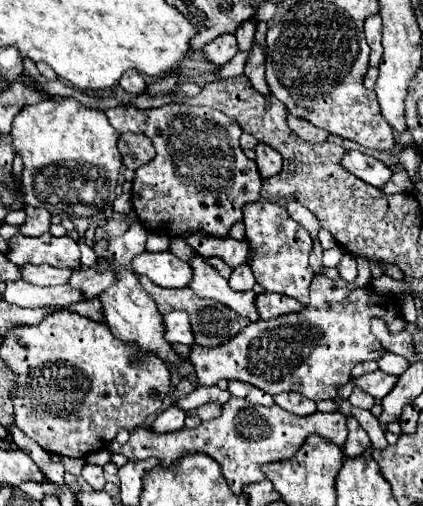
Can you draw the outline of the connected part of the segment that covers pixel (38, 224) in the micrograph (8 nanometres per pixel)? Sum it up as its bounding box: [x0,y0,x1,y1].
[19,206,51,236]

